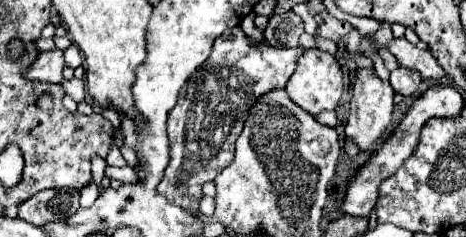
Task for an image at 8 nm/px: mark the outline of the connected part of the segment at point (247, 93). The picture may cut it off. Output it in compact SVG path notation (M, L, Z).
M237 25L217 37L213 53L185 85L177 105L169 113L167 133L171 143L171 163L157 191L183 209L197 211L201 199L201 185L213 181L225 167L233 163L235 141L243 131L249 107L265 93L283 89L295 71L297 57L303 47L277 49L261 43L251 43Z

